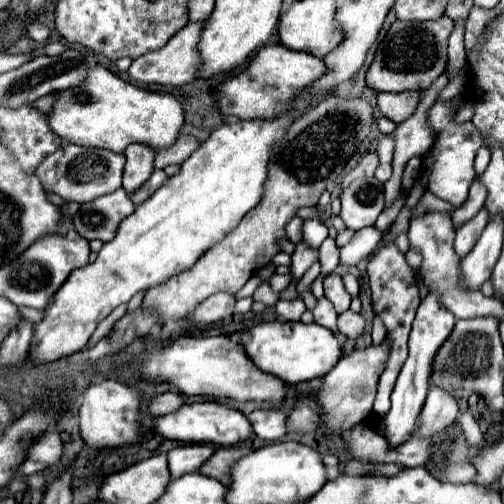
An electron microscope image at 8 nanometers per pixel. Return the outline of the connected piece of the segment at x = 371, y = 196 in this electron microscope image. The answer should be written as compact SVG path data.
M375 177L355 179L339 195L341 213L339 217L349 229L363 229L375 223L379 213L385 207L383 201L383 183Z

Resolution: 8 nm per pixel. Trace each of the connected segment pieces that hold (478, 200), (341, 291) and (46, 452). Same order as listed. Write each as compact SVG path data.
M477 175L475 181L473 181L473 185L471 185L467 201L451 215L453 225L461 227L467 219L473 219L473 215L477 215L477 211L483 207L485 199L487 199L487 191L485 191L485 185L479 181L479 175Z
M337 273L327 275L325 281L323 281L323 285L325 285L325 297L335 305L335 311L337 313L347 311L349 303L351 303L351 295L347 293L347 289L343 285L341 275L337 275Z
M45 433L37 443L33 443L27 451L27 459L21 465L21 475L33 475L55 465L63 455L63 439L59 433Z

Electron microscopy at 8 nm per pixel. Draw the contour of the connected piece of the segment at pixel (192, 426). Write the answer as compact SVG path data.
M187 403L181 407L181 411L175 411L173 415L163 415L155 421L157 433L161 433L165 439L175 439L175 441L245 441L251 433L253 427L249 419L223 403Z

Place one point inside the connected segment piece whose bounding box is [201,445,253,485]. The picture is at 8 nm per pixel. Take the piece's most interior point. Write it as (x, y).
(219, 467)

